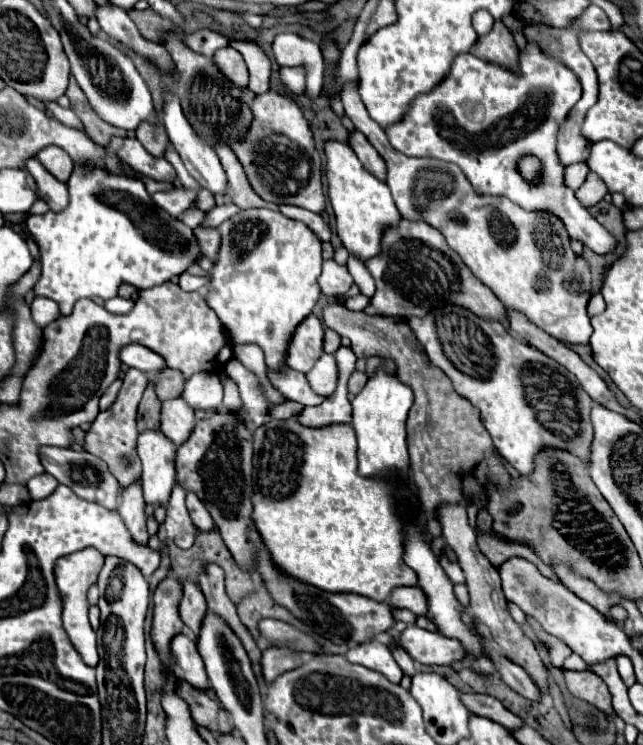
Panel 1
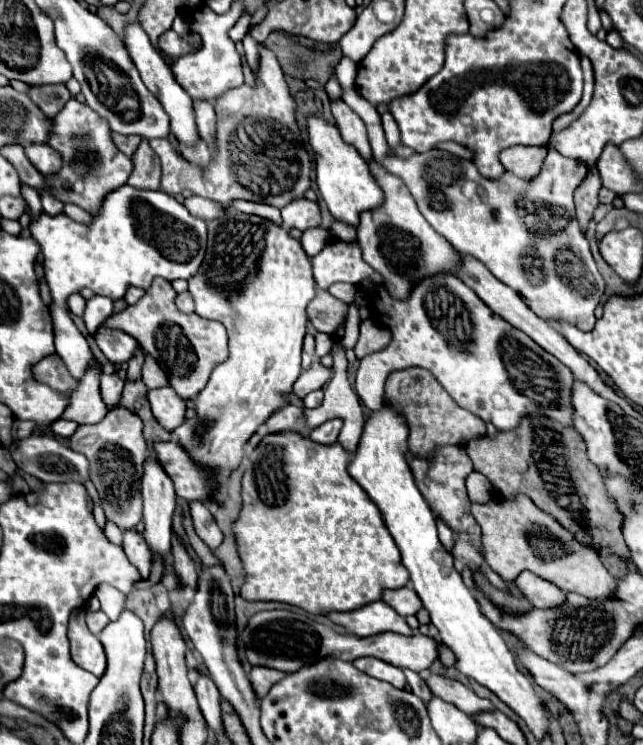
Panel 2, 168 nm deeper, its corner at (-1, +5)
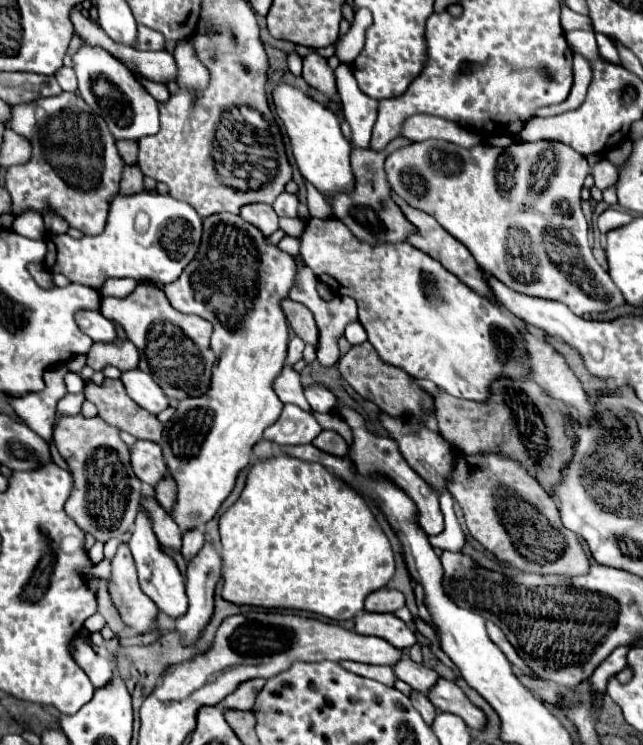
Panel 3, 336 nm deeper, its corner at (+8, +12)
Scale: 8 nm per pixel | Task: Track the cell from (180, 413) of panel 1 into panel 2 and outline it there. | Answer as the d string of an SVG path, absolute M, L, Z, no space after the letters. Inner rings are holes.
M161 387L161 389L149 389L147 399L151 403L151 411L155 419L169 431L175 431L183 419L185 419L185 401L175 393L171 387Z

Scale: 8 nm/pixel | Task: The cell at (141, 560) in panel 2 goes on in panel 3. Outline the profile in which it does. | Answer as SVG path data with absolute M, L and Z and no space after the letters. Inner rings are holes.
M120 542L118 552L112 558L112 578L108 590L124 624L132 628L134 634L146 634L152 630L152 620L156 618L158 608L142 592L132 552L124 542Z

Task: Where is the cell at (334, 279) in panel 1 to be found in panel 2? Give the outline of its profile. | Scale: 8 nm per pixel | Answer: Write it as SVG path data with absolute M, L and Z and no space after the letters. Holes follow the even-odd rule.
M331 239L319 255L311 259L313 265L313 277L317 287L327 289L329 285L343 281L351 283L357 289L365 281L373 281L377 285L377 291L371 291L369 303L371 303L371 319L391 331L391 343L367 357L361 359L359 375L355 383L355 391L359 393L363 405L371 411L381 409L383 405L383 387L385 379L395 369L407 369L407 367L423 367L433 373L433 377L445 387L445 391L457 401L459 407L471 411L473 415L481 417L483 421L491 421L499 431L515 431L519 425L519 419L531 411L539 411L563 425L573 423L573 407L571 407L571 385L573 385L573 373L569 367L565 367L557 357L547 353L543 347L539 347L535 341L531 341L523 331L509 325L505 319L495 315L477 295L473 289L469 289L461 279L457 279L451 273L437 273L433 277L425 277L411 289L407 299L393 299L389 291L383 285L383 277L369 267L363 257L357 241L341 241Z

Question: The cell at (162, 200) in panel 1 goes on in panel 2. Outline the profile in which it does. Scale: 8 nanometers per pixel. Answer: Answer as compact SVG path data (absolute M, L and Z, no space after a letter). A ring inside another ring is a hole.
M259 45L255 85L243 83L241 87L225 91L215 101L215 113L219 119L215 135L219 151L207 167L199 167L181 157L169 139L149 139L151 149L161 159L161 189L165 193L191 191L193 195L217 201L223 211L229 211L235 199L267 203L281 209L285 203L305 195L311 185L311 163L295 121L295 101L271 49Z

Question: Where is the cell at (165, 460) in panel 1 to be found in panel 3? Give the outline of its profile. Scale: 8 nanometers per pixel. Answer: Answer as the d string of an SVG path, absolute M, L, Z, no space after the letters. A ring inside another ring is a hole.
M142 508L138 510L134 532L132 532L132 538L130 538L128 544L130 544L132 556L136 560L136 568L138 568L138 578L140 578L142 590L168 616L172 616L172 618L174 616L182 616L182 612L186 612L186 594L184 594L184 578L182 578L182 572L178 570L178 566L172 560L172 556L168 556L162 550L162 546L158 544L158 538L154 536L154 530L152 530L152 520L150 520L150 516Z

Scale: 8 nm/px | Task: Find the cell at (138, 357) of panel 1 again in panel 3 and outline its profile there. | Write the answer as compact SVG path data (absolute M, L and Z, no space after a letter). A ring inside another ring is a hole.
M78 312L76 324L94 342L114 342L114 338L116 338L116 330L114 330L112 322L108 318L104 318L100 312Z

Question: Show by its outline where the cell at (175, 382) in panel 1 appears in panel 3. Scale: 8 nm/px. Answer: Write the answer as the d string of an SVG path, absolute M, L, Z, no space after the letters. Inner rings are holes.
M114 340L114 344L96 344L88 352L88 366L94 370L104 370L106 366L116 366L122 372L138 368L138 348L130 340Z

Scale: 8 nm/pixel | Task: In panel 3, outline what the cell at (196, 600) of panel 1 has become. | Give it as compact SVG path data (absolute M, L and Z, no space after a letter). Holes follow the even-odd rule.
M142 498L142 508L146 508L150 512L150 518L154 524L154 534L160 540L160 544L166 548L172 548L172 550L180 550L182 548L182 530L172 520L172 516L164 508L158 508L158 502L154 498Z

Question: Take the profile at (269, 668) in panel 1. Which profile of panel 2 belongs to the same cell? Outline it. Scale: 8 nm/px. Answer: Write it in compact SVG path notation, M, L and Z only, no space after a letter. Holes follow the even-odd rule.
M253 667L249 675L251 675L251 687L255 687L257 699L263 699L263 695L267 695L267 691L269 691L279 679L283 679L285 673L275 671L275 669L267 669L267 667Z

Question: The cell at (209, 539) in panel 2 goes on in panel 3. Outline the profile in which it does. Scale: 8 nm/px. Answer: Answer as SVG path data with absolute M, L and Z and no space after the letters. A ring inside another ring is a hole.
M186 530L184 532L184 544L182 544L182 556L190 560L194 554L200 552L200 548L206 544L206 536L200 530Z

